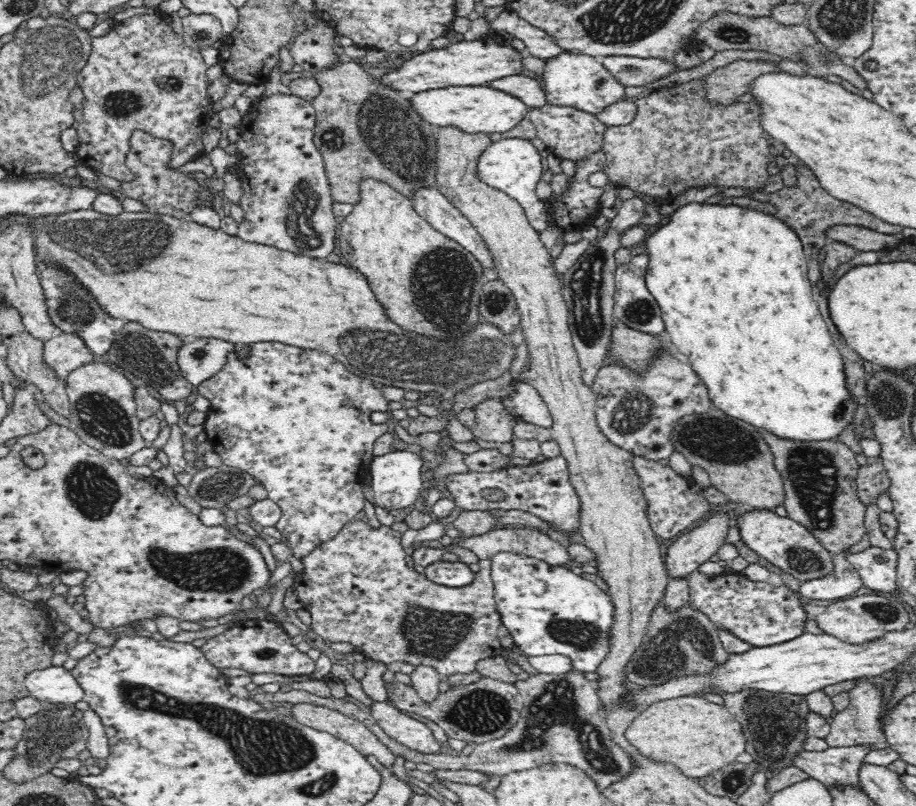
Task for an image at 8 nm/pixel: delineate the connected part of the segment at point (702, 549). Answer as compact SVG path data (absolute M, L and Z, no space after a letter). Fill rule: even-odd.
M716 510L714 513L709 513L702 524L694 528L688 528L680 533L676 540L667 549L666 566L667 572L673 578L685 578L691 572L708 562L712 556L716 555L721 549L721 546L726 543L726 537L730 528L730 517L728 513L722 510Z

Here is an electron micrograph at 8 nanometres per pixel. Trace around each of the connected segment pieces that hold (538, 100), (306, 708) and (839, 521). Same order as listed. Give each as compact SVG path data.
M512 74L512 76L504 76L504 78L492 80L484 85L510 94L526 106L540 108L540 106L546 105L546 97L544 97L540 83L528 76Z
M296 704L292 708L292 715L299 724L328 732L350 744L364 757L372 756L384 767L392 769L396 756L362 722L344 716L336 710L329 710L324 706L312 706L312 704Z
M762 428L756 429L770 447L775 470L782 476L782 505L786 516L809 529L832 554L858 544L866 534L866 505L856 497L854 478L861 467L854 459L854 452L837 439L790 440Z

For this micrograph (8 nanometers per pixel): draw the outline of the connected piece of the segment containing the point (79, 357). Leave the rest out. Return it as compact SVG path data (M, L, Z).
M60 332L55 338L44 342L42 359L54 369L54 375L65 382L74 369L92 362L92 355L78 336Z

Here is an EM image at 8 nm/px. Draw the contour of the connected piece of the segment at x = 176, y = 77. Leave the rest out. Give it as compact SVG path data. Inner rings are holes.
M158 10L152 14L136 14L115 22L105 35L91 37L90 56L77 76L77 85L82 90L84 99L81 104L83 121L76 126L76 164L92 167L122 183L132 182L136 175L126 167L125 159L129 148L128 140L134 130L142 130L171 142L171 156L166 166L168 168L176 169L196 158L204 150L205 137L211 133L208 122L214 114L207 92L206 69L200 52L186 46L182 35L176 33L166 22L166 14Z

